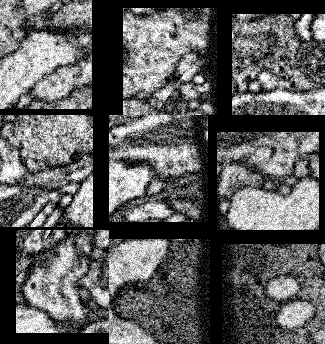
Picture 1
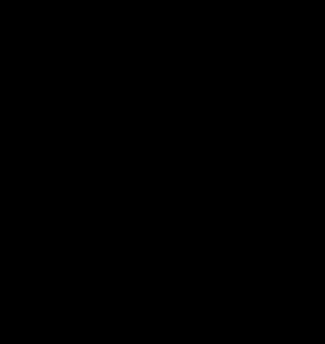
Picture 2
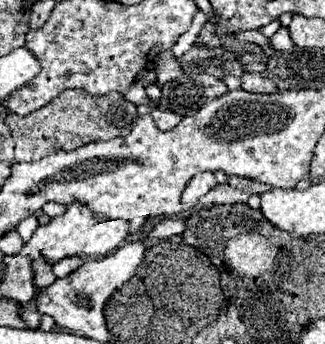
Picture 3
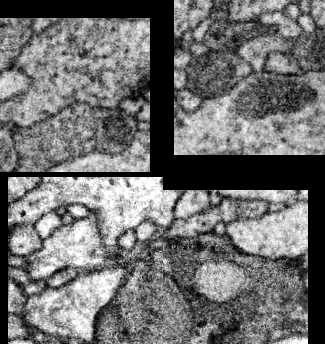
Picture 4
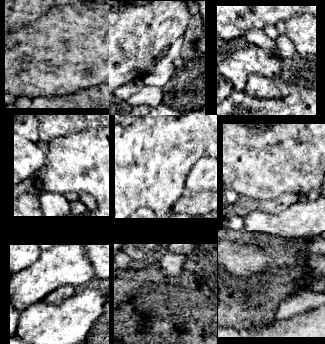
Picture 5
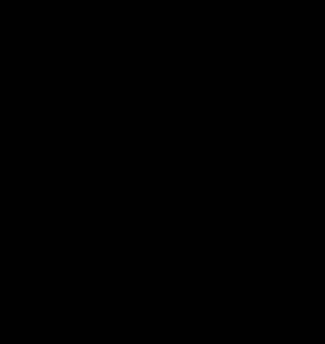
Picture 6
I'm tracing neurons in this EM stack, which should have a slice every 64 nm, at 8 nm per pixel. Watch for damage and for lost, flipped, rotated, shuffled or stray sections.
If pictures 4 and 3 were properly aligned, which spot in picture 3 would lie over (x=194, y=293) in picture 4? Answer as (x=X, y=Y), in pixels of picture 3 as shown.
(x=224, y=271)

